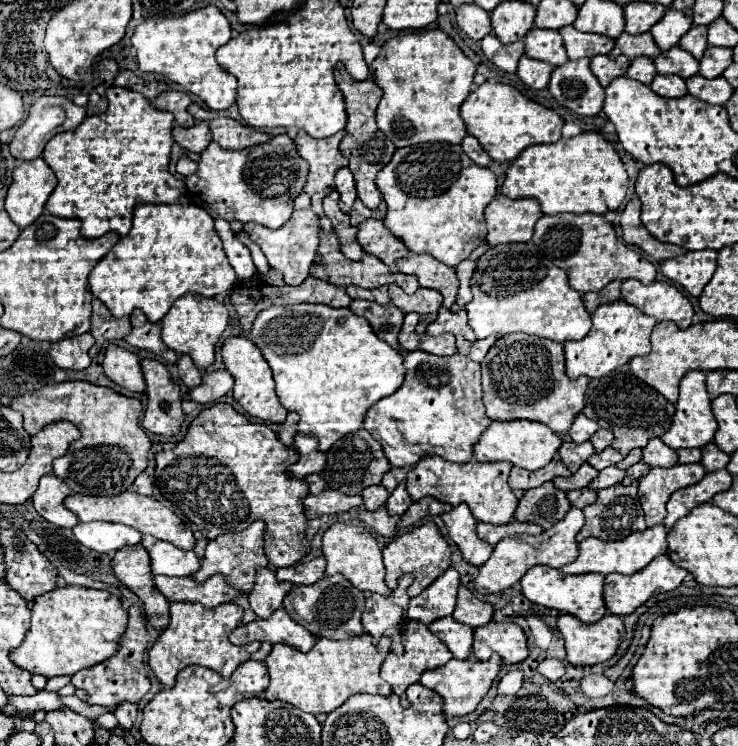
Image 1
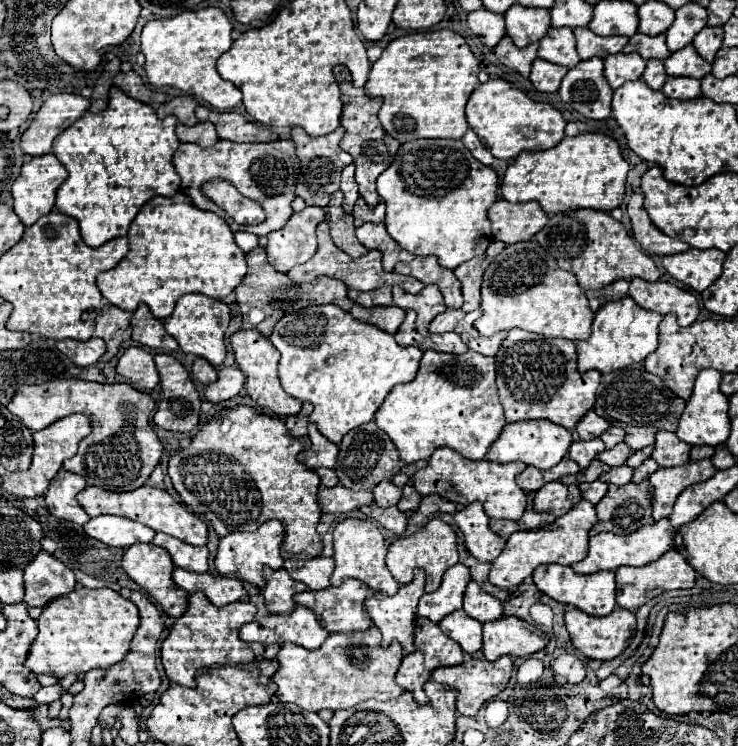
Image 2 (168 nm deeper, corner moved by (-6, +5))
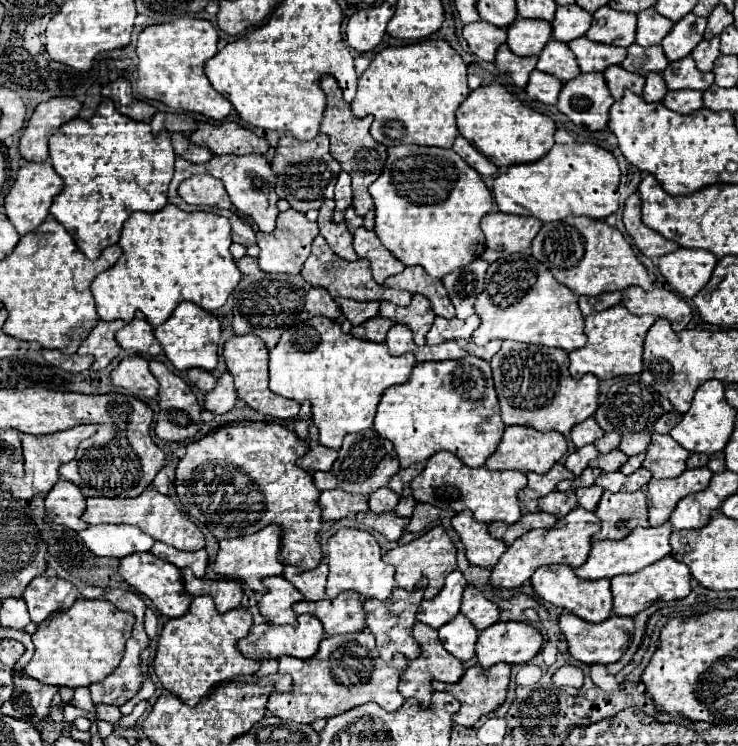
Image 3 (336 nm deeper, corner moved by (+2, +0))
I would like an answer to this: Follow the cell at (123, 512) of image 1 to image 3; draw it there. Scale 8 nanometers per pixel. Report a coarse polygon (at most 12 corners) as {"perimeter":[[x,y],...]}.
{"perimeter":[[166,494],[88,498],[86,524],[134,524],[178,550],[204,536]]}

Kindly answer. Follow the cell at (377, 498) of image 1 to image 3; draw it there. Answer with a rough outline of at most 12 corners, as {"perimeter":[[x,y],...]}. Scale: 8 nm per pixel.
{"perimeter":[[390,488],[368,496],[372,512],[392,512],[398,494]]}

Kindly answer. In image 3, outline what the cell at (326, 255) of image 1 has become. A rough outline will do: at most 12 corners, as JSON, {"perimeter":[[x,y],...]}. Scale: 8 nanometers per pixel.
{"perimeter":[[314,238],[300,276],[334,298],[390,300],[408,306],[410,292],[372,278],[370,262],[338,258]]}

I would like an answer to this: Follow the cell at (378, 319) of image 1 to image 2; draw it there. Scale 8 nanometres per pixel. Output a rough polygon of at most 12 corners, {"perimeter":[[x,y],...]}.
{"perimeter":[[354,305],[350,315],[362,323],[396,333],[404,311],[396,305],[366,309]]}

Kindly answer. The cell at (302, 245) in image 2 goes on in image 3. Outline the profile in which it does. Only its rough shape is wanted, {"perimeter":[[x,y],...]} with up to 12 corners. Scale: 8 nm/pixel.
{"perimeter":[[292,208],[256,232],[260,268],[300,274],[318,224]]}

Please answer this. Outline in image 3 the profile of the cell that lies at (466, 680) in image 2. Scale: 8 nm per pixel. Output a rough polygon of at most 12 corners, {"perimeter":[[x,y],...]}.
{"perimeter":[[472,666],[456,684],[432,682],[450,692],[460,726],[498,708],[508,690],[510,666]]}

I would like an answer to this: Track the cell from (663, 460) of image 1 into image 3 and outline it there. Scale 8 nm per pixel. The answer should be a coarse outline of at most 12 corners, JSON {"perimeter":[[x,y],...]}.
{"perimeter":[[656,434],[644,468],[654,478],[676,478],[690,454],[672,436]]}

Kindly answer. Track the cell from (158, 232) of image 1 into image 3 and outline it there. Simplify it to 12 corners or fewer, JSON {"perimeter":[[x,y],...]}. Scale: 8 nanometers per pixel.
{"perimeter":[[174,204],[126,220],[90,286],[102,320],[218,310],[230,222]]}

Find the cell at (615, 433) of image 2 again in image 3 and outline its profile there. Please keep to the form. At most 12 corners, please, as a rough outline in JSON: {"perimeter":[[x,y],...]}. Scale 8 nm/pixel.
{"perimeter":[[604,434],[594,442],[600,454],[618,448],[618,434]]}

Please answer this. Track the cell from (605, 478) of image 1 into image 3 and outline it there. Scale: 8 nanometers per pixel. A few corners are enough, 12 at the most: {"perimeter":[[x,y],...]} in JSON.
{"perimeter":[[622,472],[600,474],[594,484],[620,492],[626,476]]}

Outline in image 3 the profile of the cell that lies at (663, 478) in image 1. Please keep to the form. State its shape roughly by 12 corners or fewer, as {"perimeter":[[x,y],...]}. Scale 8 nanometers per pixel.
{"perimeter":[[706,466],[646,486],[650,526],[662,526],[688,494],[706,490]]}

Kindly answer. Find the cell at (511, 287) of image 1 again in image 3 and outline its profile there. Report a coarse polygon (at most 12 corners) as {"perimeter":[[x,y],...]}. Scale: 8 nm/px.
{"perimeter":[[532,254],[488,266],[472,342],[572,352],[574,292]]}

